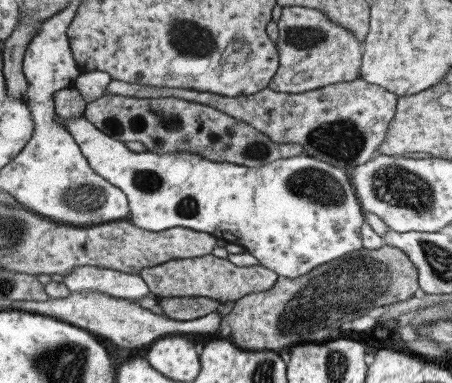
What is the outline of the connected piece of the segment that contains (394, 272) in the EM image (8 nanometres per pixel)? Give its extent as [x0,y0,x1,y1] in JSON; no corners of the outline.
[219,246,420,351]

